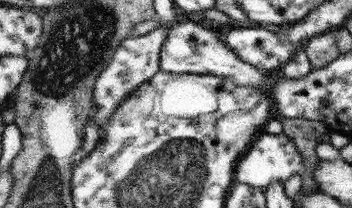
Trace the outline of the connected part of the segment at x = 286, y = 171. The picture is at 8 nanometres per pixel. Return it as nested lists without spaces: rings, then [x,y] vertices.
[[[264,132],[264,135],[260,135],[252,144],[251,150],[240,159],[239,166],[236,167],[236,181],[265,191],[269,185],[277,181],[281,181],[281,183],[288,181],[295,173],[304,174],[305,162],[302,153],[296,144],[288,139],[288,136]]]

